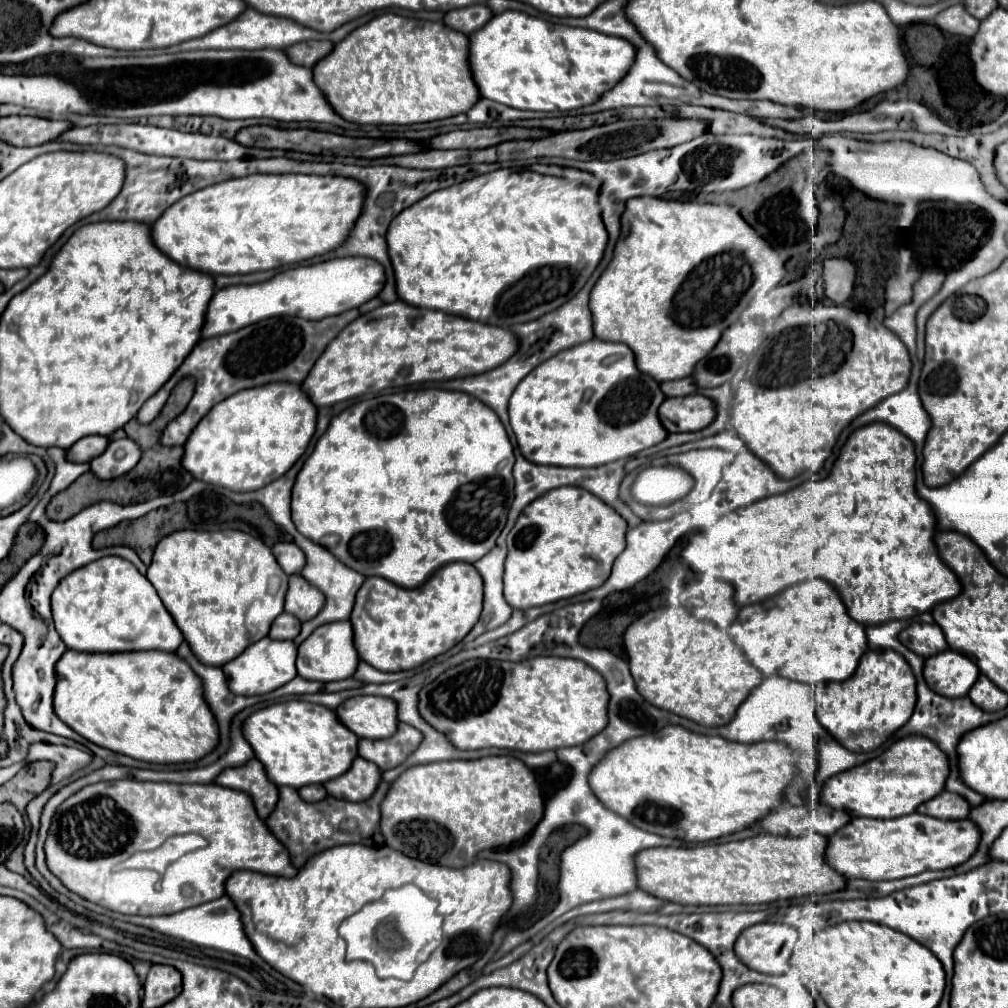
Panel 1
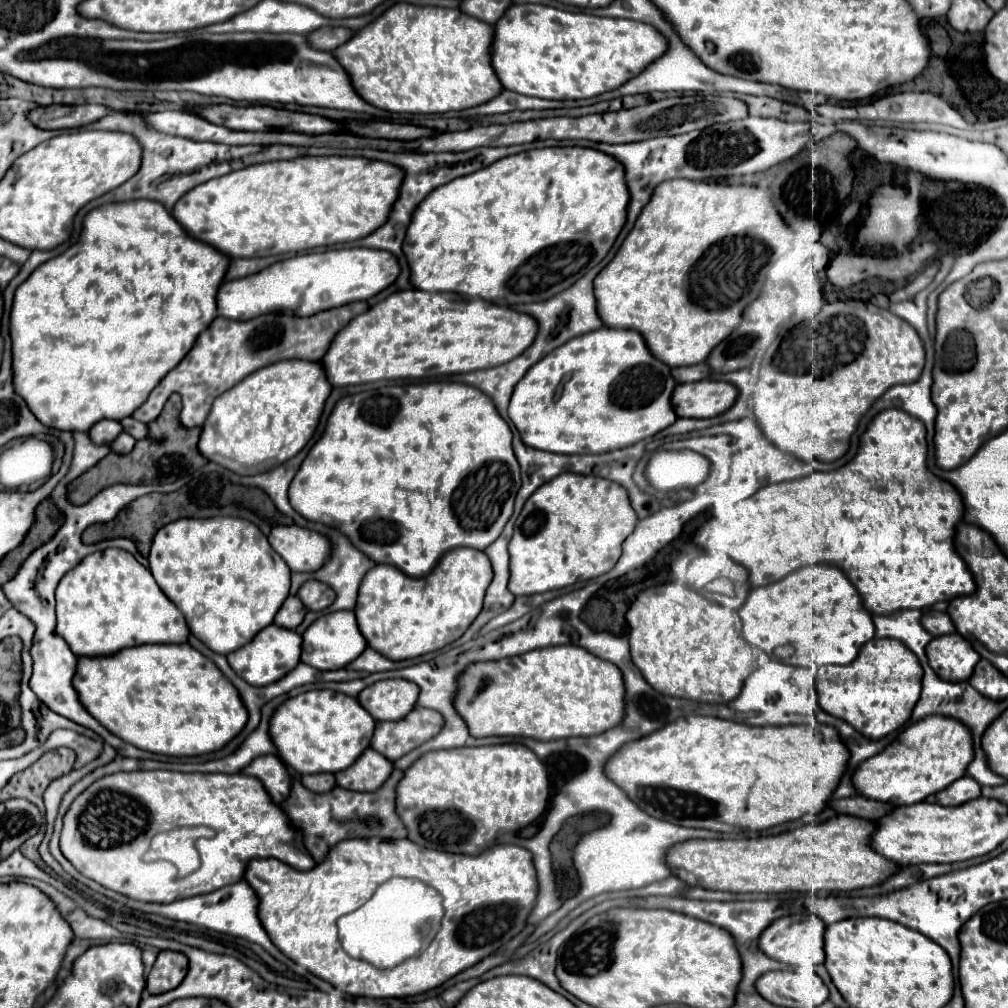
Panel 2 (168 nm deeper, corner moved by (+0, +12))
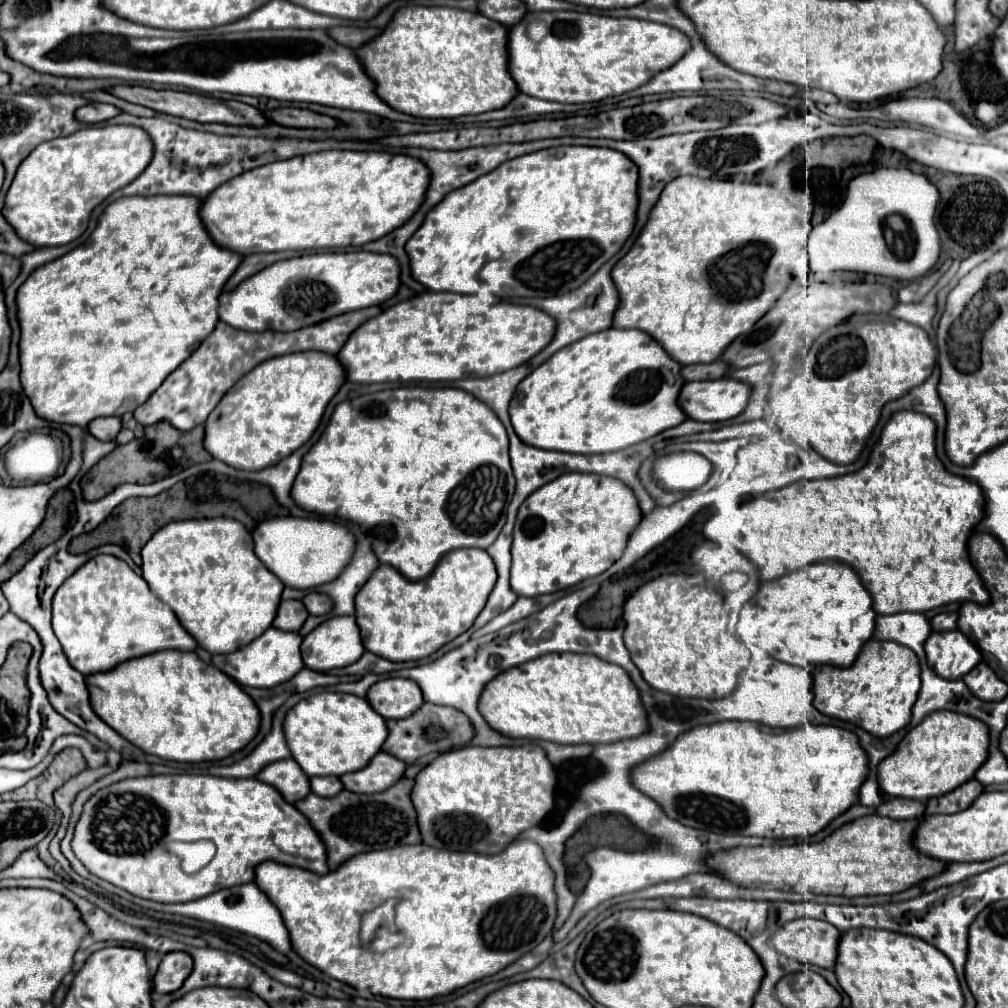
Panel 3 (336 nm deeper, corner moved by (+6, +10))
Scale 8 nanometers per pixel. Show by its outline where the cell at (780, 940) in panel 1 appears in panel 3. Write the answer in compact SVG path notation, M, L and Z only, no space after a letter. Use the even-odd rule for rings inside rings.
M800 917L776 931L772 943L782 955L790 959L834 969L840 937L842 931L838 931L834 925L810 917Z

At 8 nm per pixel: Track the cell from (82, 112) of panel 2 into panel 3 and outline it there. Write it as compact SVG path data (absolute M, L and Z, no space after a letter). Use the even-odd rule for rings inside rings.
M88 103L76 111L76 119L82 123L100 123L106 119L112 119L120 115L122 111L116 105L106 105L106 103Z

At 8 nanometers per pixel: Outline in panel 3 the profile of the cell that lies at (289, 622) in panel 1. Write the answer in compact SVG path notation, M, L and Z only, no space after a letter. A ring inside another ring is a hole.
M290 599L290 601L282 601L280 603L280 609L278 609L278 615L274 619L274 627L282 629L282 631L298 631L304 621L308 619L308 611L304 607L302 601L296 601L296 599Z

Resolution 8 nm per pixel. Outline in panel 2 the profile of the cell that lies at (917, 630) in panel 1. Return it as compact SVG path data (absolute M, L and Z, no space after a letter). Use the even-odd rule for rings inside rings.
M926 613L922 615L922 625L932 637L940 637L940 635L948 635L956 631L946 613Z

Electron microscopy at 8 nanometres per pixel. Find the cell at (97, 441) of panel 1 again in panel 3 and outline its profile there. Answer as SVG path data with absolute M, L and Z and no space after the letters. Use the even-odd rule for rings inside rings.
M98 417L88 425L90 435L94 435L100 441L114 441L120 429L122 429L120 417Z

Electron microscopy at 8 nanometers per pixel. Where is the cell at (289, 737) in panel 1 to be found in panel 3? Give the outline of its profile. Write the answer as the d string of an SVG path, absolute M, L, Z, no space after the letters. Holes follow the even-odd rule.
M316 693L294 705L284 721L286 741L292 757L306 775L344 775L364 769L382 749L388 735L388 723L362 697L348 693Z

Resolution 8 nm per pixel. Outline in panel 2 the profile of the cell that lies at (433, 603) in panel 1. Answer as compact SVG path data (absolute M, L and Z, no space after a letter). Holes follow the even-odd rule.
M458 547L448 551L426 577L414 579L392 565L374 565L362 579L356 619L368 647L392 661L414 659L438 651L470 627L482 609L492 567L484 551Z

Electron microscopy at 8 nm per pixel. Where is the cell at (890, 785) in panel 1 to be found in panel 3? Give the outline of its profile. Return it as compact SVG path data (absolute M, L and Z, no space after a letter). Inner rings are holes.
M934 711L900 741L890 757L880 763L878 783L892 797L928 801L930 797L950 793L970 781L988 759L988 747L990 731L986 723L964 713Z

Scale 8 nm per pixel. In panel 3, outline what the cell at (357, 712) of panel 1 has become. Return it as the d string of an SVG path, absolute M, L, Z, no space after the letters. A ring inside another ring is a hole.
M382 679L370 687L366 699L386 719L402 719L424 703L418 683L412 679Z

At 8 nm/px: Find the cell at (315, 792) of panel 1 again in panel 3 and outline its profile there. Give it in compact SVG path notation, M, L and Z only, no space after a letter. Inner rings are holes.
M312 777L310 785L312 785L312 793L320 797L334 797L344 789L340 777Z

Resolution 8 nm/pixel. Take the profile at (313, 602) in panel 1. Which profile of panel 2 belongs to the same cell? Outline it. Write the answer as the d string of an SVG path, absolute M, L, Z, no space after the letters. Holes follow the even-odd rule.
M310 579L306 581L300 589L298 589L298 597L300 601L304 603L306 609L310 611L322 611L326 609L328 605L332 605L334 601L334 593L328 585L316 581L316 579Z

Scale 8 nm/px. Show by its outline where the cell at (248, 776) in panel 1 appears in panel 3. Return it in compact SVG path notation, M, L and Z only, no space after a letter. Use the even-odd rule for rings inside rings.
M292 757L270 763L258 773L258 779L278 787L278 791L284 795L288 803L296 803L310 793L310 777Z

